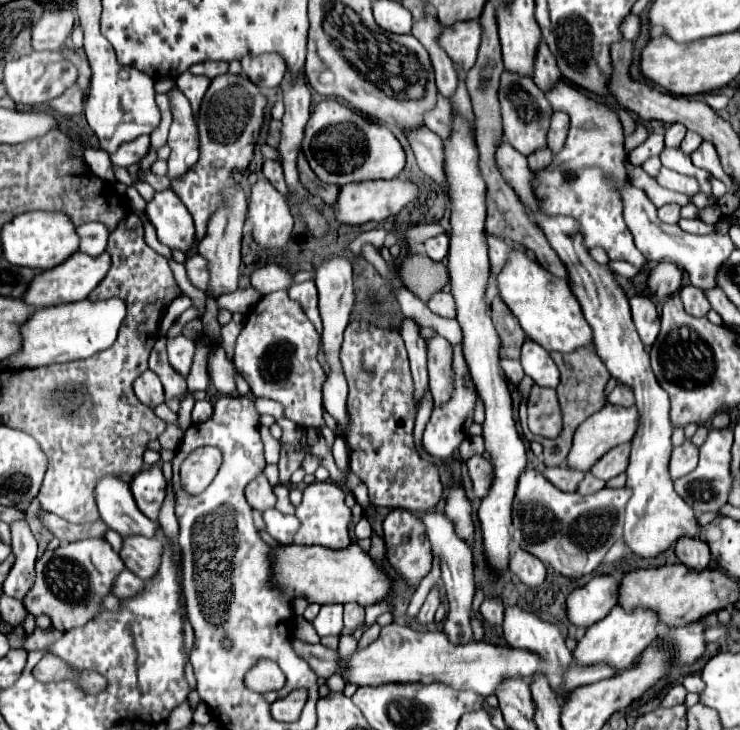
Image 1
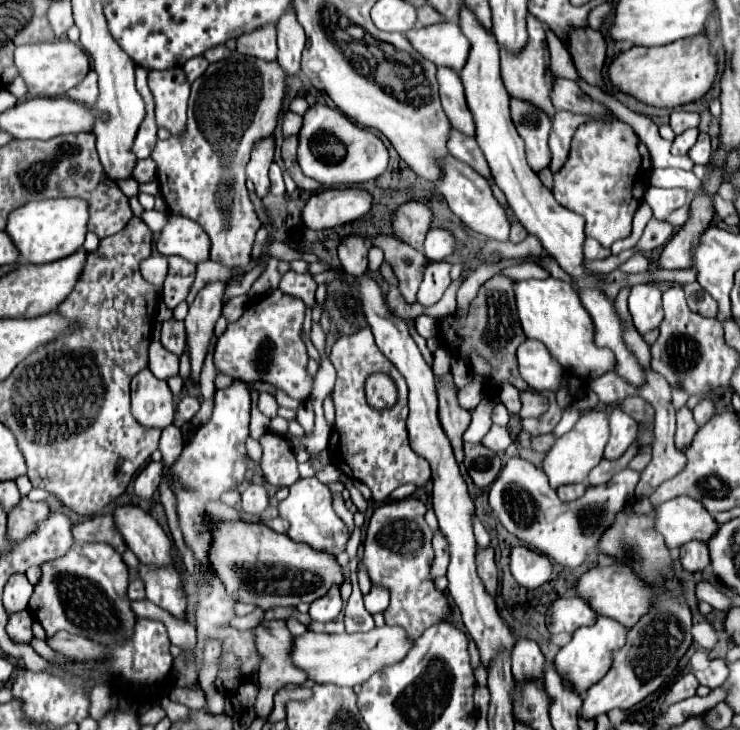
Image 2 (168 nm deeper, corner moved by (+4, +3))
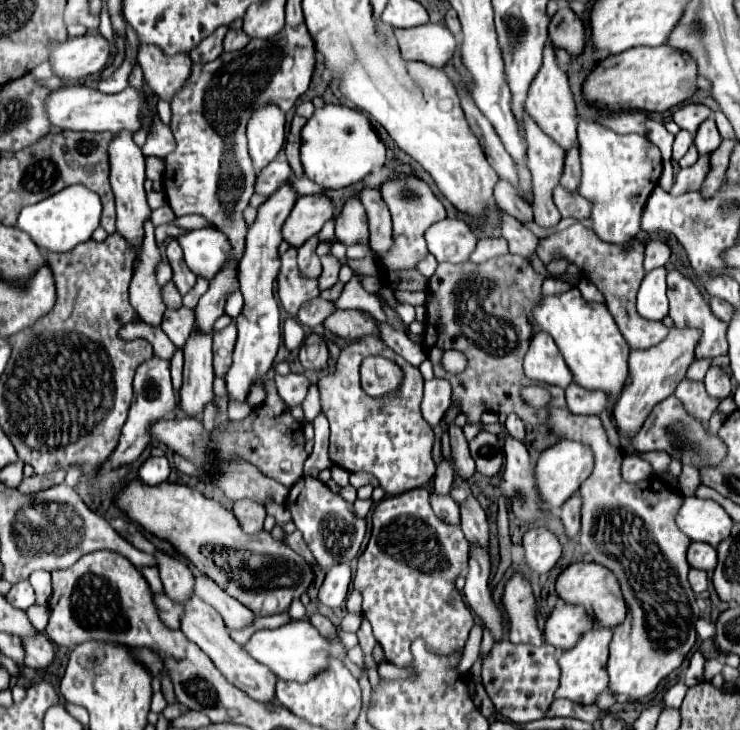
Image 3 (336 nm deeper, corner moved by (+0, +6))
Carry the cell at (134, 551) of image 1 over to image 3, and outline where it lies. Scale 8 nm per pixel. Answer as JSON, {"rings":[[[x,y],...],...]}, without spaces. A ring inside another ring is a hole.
{"rings":[[[193,595],[185,603],[185,617],[181,621],[181,631],[203,653],[209,655],[209,659],[225,675],[225,679],[229,679],[229,683],[233,683],[235,687],[241,687],[241,691],[245,691],[251,699],[257,699],[261,703],[273,703],[273,699],[275,699],[273,687],[277,683],[277,677],[265,665],[257,663],[255,659],[249,659],[249,655],[245,655],[245,651],[235,641],[231,641],[231,637],[227,633],[227,627],[225,627],[225,621],[221,619],[221,615],[211,605],[201,601],[197,595]]]}

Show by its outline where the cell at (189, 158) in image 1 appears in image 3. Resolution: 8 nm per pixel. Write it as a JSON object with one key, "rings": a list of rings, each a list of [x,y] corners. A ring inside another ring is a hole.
{"rings":[[[149,45],[139,47],[137,61],[143,69],[149,89],[165,101],[171,101],[171,97],[183,87],[191,71],[189,55],[161,55],[159,47]]]}

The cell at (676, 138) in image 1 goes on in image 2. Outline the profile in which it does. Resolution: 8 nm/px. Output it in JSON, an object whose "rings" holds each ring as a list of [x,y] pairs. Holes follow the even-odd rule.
{"rings":[[[671,112],[671,128],[675,134],[683,134],[689,128],[697,128],[699,114],[697,112]]]}

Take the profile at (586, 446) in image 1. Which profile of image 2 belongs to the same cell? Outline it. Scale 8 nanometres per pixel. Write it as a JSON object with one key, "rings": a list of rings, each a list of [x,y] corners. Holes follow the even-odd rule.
{"rings":[[[597,408],[585,410],[581,414],[579,422],[573,426],[573,430],[563,434],[543,460],[543,472],[547,474],[549,484],[553,488],[557,488],[557,486],[569,484],[569,482],[583,482],[587,478],[589,470],[601,462],[603,448],[607,442],[609,442],[609,414],[605,410],[597,410]]]}

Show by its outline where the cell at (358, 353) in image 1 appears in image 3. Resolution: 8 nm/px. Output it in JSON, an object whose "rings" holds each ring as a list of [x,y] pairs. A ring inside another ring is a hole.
{"rings":[[[367,337],[345,347],[339,355],[335,373],[321,377],[317,385],[321,393],[321,407],[331,427],[329,457],[335,465],[347,469],[349,473],[373,473],[387,495],[399,495],[423,487],[433,479],[433,431],[419,409],[423,397],[423,377],[417,367],[409,365],[381,339]],[[367,355],[383,355],[401,367],[403,381],[397,391],[385,393],[381,397],[371,397],[361,389],[359,365]]]}

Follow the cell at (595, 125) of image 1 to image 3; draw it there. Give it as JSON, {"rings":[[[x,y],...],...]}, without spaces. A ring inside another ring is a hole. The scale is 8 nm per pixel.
{"rings":[[[579,121],[581,185],[579,195],[593,203],[593,231],[609,243],[635,239],[641,225],[641,213],[647,197],[661,175],[661,151],[649,139],[629,133],[619,135],[593,121]]]}

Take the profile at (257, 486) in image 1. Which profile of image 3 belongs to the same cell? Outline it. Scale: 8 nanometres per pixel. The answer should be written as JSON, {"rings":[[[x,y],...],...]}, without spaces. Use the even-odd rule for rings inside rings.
{"rings":[[[237,501],[233,507],[233,515],[237,515],[237,521],[241,521],[241,529],[245,533],[257,533],[263,529],[265,521],[265,507],[261,507],[257,501]]]}

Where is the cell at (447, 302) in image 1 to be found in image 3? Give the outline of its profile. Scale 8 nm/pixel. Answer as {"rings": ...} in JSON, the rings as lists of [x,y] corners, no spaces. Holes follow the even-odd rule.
{"rings":[[[525,115],[525,139],[527,139],[527,167],[533,175],[533,191],[535,191],[535,201],[533,201],[533,211],[535,211],[535,223],[543,227],[557,225],[559,221],[559,211],[553,203],[553,189],[559,185],[561,179],[561,167],[565,161],[565,149],[561,149],[553,139],[549,139],[529,115]]]}

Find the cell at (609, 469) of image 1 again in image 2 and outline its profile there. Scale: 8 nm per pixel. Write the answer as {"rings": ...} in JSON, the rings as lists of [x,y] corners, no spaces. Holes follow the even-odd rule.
{"rings":[[[615,408],[611,412],[611,438],[609,444],[605,446],[605,460],[615,460],[621,458],[621,454],[625,454],[625,450],[635,442],[637,438],[637,422],[623,414],[619,408]]]}

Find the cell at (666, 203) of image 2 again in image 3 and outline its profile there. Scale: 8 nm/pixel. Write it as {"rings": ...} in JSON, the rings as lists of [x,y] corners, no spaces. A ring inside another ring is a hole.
{"rings":[[[699,155],[695,165],[687,167],[687,169],[681,169],[677,173],[673,189],[671,189],[671,195],[683,195],[685,191],[699,189],[701,183],[705,181],[707,173],[709,173],[709,155]]]}

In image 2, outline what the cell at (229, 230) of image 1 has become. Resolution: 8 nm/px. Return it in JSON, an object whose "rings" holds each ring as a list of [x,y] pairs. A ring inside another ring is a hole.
{"rings":[[[211,282],[197,294],[195,302],[189,306],[185,328],[187,328],[187,348],[191,356],[191,380],[199,380],[207,346],[213,336],[213,326],[221,316],[223,292],[225,282]]]}

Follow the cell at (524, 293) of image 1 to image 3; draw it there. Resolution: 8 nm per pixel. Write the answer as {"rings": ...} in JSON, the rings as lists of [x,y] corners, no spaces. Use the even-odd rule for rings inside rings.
{"rings":[[[571,287],[567,293],[543,297],[539,307],[533,309],[533,317],[539,329],[547,331],[555,339],[567,367],[573,373],[573,383],[591,391],[599,389],[607,393],[607,397],[611,397],[613,401],[619,399],[625,379],[629,375],[627,357],[631,349],[625,343],[619,327],[615,325],[613,315],[603,303],[585,301],[579,289]]]}

